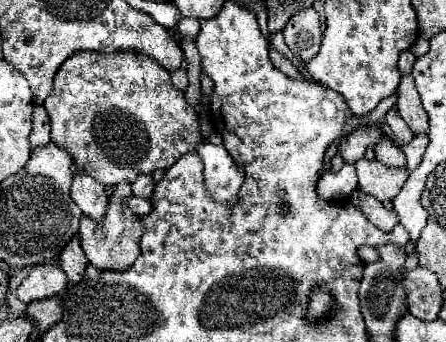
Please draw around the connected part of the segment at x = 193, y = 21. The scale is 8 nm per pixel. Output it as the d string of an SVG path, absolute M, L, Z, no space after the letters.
M183 18L181 22L179 22L179 32L181 32L181 36L183 38L187 38L187 36L191 36L191 38L197 38L197 34L199 34L199 20L197 18Z

